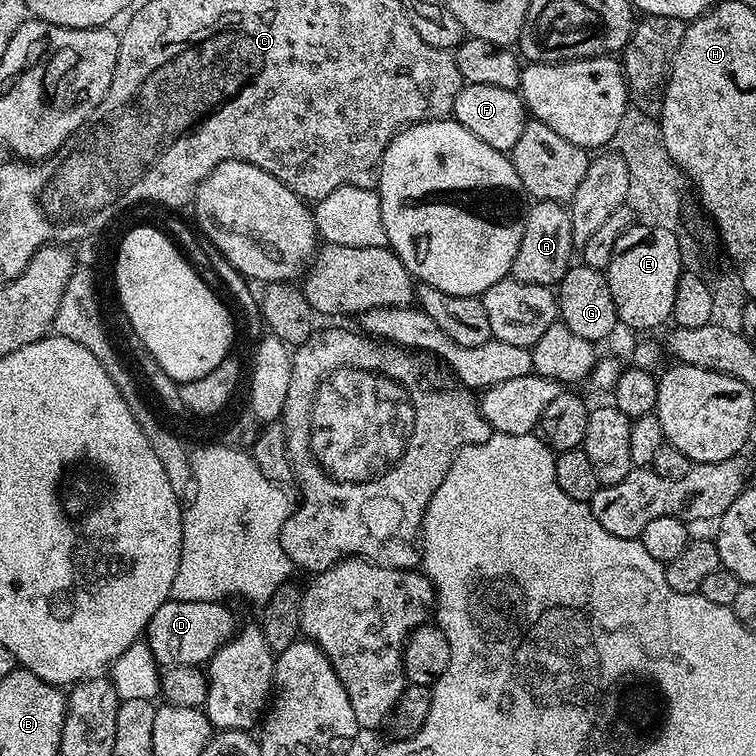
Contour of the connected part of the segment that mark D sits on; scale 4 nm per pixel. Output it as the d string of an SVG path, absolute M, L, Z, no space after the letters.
M169 598L165 604L158 606L146 629L146 643L157 665L207 665L212 655L238 631L236 616L226 605L214 600L190 602Z

